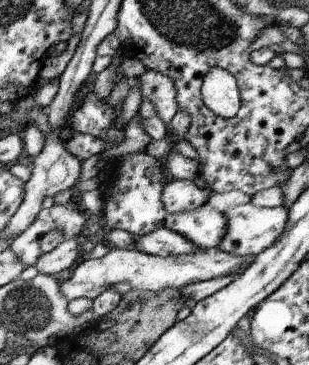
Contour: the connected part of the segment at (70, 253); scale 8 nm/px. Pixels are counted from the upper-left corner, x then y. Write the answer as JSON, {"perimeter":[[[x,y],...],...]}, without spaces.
{"perimeter":[[[73,238],[64,240],[59,245],[56,245],[52,251],[42,253],[33,267],[36,268],[38,274],[56,275],[63,269],[68,269],[74,265],[78,253],[81,251],[82,238]]]}

